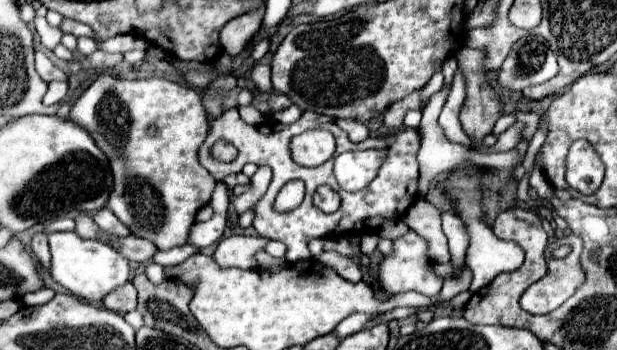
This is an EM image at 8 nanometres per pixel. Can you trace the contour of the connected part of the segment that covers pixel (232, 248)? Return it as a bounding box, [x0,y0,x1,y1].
[214,237,268,267]

